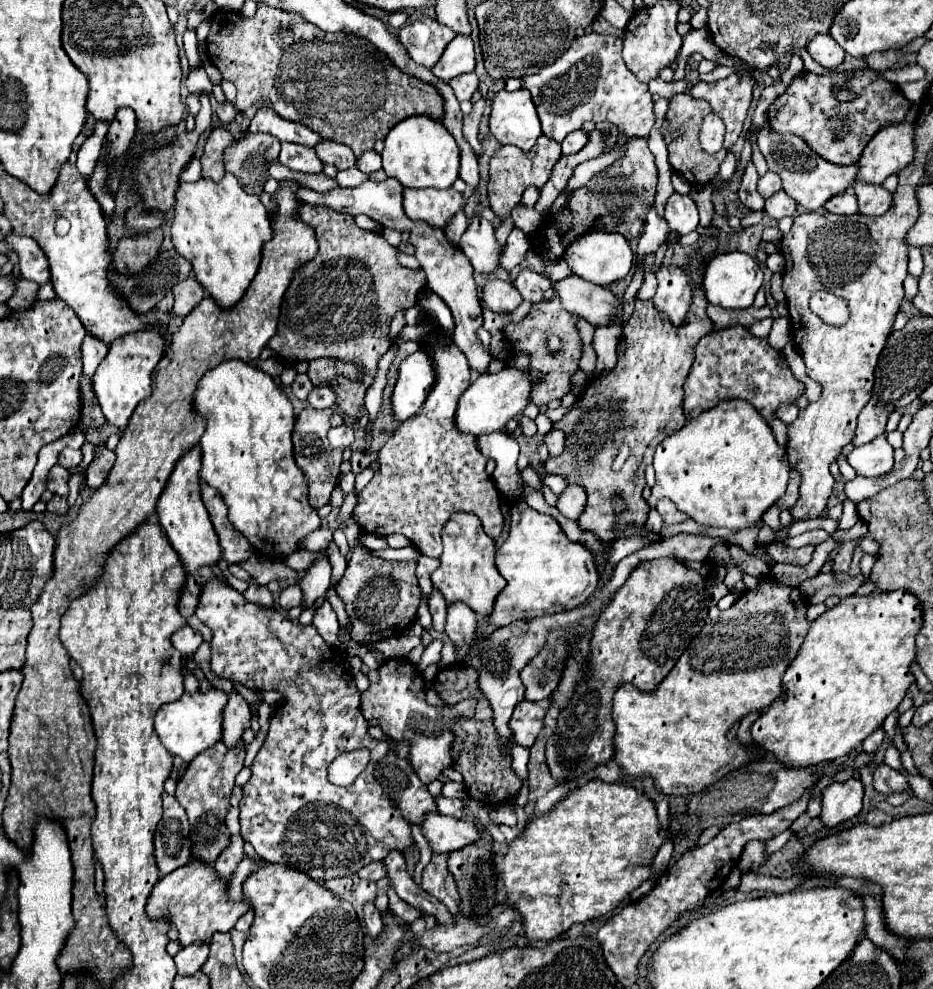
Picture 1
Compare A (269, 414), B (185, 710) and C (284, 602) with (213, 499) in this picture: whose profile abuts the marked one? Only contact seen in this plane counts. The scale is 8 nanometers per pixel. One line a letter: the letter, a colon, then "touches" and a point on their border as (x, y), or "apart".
A: touches (227, 514)
B: apart
C: apart

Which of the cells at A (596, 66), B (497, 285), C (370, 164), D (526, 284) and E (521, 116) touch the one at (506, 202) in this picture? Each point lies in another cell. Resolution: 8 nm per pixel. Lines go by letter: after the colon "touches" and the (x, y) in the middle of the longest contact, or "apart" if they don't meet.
A: touches (551, 138)
B: apart
C: apart
D: apart
E: touches (520, 147)

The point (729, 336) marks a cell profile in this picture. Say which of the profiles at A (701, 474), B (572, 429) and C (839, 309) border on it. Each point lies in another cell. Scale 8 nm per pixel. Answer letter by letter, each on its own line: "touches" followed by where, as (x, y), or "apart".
A: touches (734, 399)
B: touches (689, 372)
C: apart

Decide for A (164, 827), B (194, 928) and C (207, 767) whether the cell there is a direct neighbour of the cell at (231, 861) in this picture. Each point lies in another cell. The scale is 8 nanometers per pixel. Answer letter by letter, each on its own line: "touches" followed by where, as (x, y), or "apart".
A: apart
B: touches (218, 873)
C: touches (222, 849)

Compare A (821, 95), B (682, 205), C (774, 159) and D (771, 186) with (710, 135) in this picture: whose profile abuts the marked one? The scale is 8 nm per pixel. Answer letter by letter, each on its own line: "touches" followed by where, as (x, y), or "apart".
A: apart
B: apart
C: apart
D: apart

